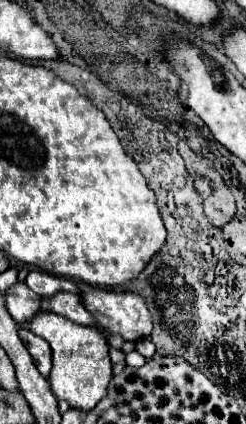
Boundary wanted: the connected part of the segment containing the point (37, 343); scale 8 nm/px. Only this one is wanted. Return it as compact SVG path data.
M19 329L19 337L25 343L25 347L29 349L39 373L43 377L47 377L49 371L51 371L51 347L49 347L49 343L45 343L41 337L33 335L27 329Z

